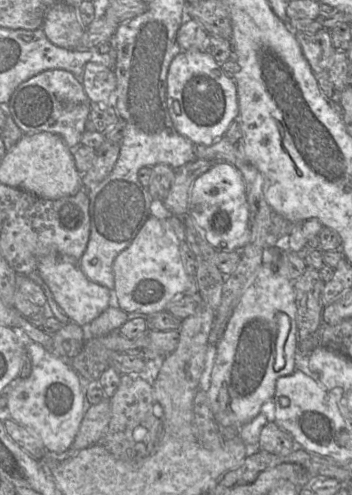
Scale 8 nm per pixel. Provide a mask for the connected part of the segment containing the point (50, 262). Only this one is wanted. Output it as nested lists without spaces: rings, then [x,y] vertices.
[[[49,254],[40,258],[36,271],[69,319],[83,326],[98,317],[109,306],[110,289],[89,280],[80,270],[78,263],[79,260],[65,255]]]

